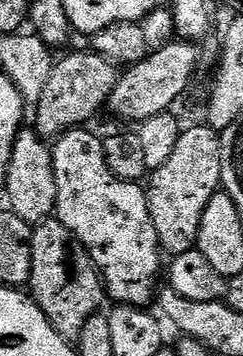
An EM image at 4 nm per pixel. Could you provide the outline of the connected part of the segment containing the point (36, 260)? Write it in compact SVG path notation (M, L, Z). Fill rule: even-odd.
M46 220L38 222L32 227L33 239L31 240L31 276L28 289L31 297L47 316L47 320L67 340L81 338L83 326L91 320L93 314L98 313L101 303L97 301L97 294L89 298L85 294L85 302L81 302L81 294L73 294L73 302L69 302L69 284L74 276L69 269L69 246L75 240L73 233L61 222Z

